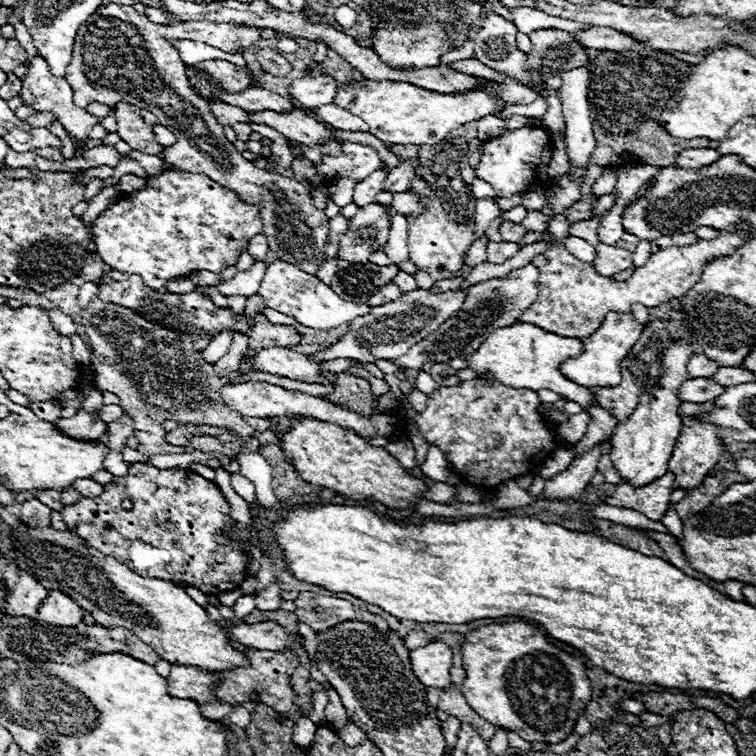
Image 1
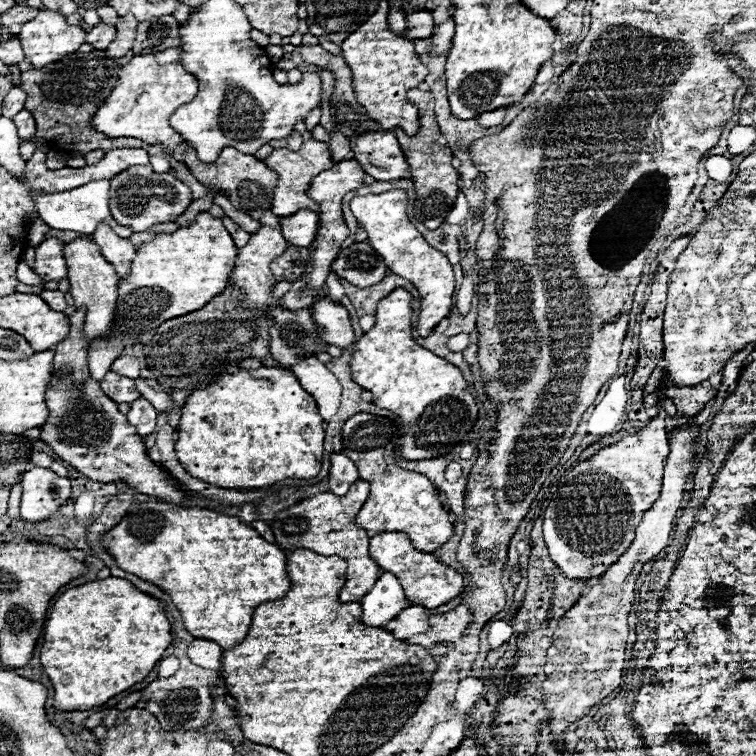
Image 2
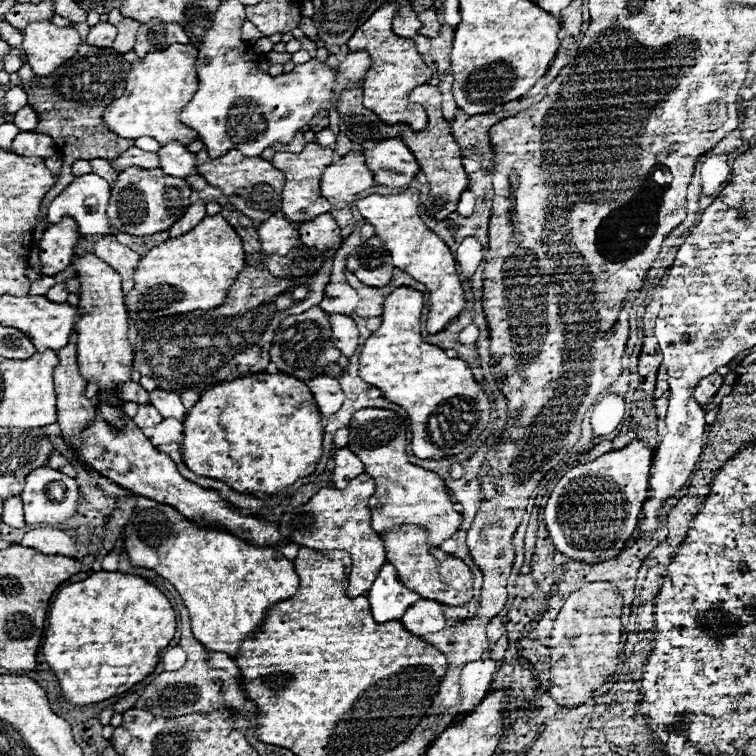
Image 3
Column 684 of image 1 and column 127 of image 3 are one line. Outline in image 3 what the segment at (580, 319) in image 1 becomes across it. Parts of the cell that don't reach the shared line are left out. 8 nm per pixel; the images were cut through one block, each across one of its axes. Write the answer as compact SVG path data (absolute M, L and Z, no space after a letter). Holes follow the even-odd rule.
M108 234L94 244L94 254L122 276L124 292L130 292L134 288L134 270L140 260L140 256L134 250L120 244L114 234Z

